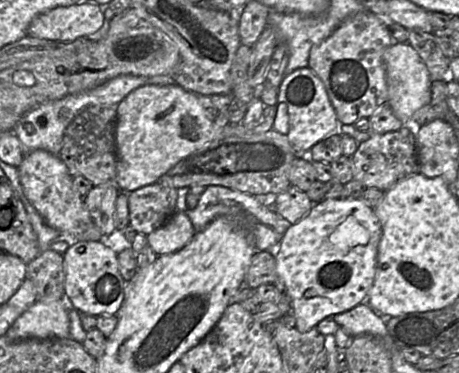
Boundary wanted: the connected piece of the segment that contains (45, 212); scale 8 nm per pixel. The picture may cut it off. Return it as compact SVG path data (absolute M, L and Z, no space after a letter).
M41 149L33 150L24 155L17 168L25 197L49 226L60 233L71 234L77 241L105 241L73 184L73 175L59 155Z

